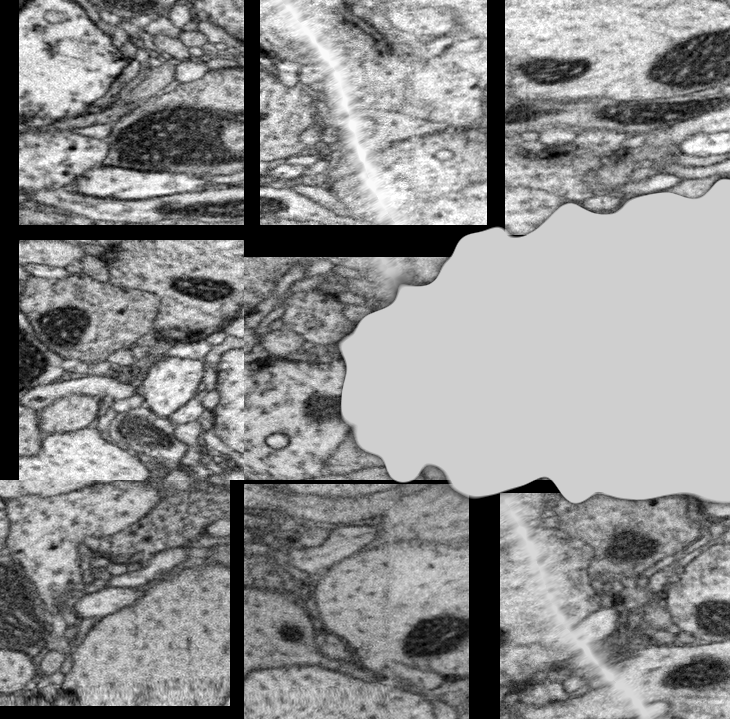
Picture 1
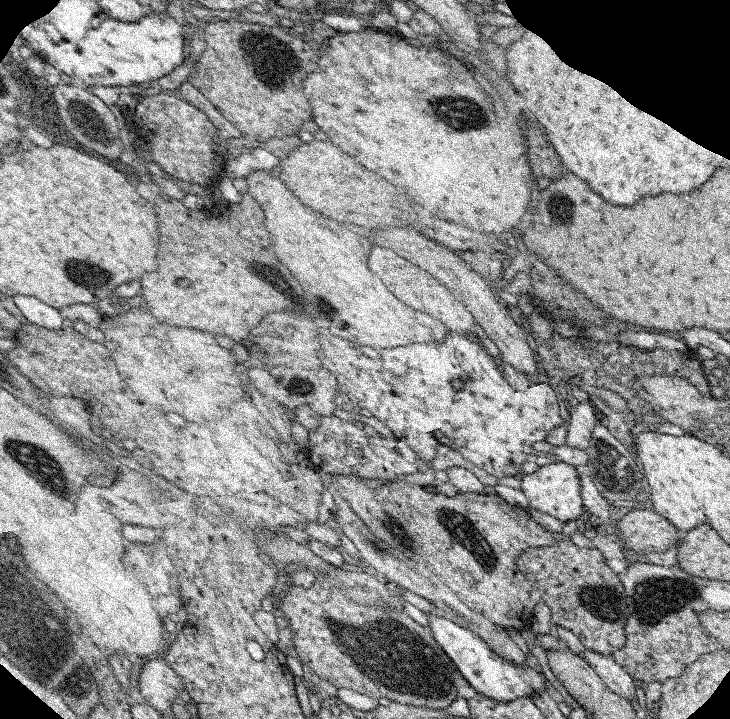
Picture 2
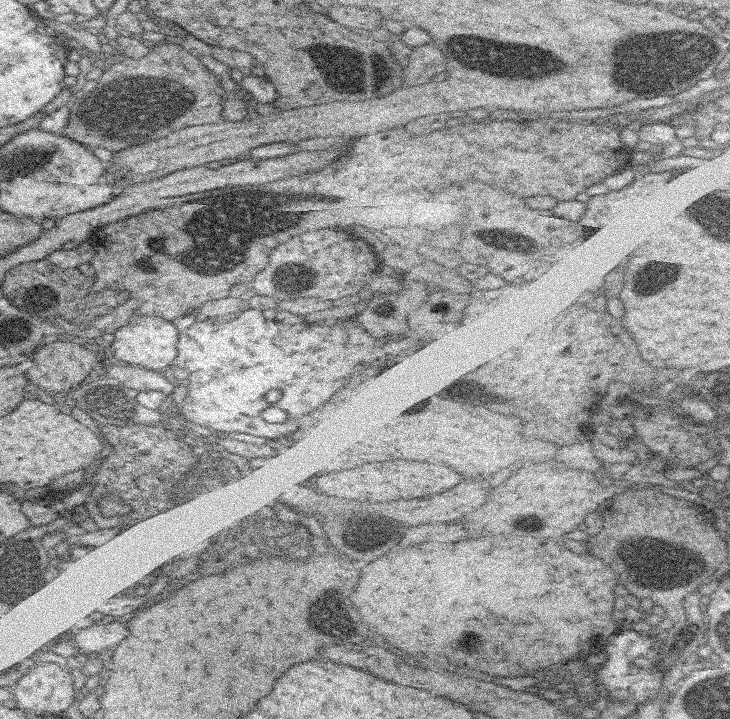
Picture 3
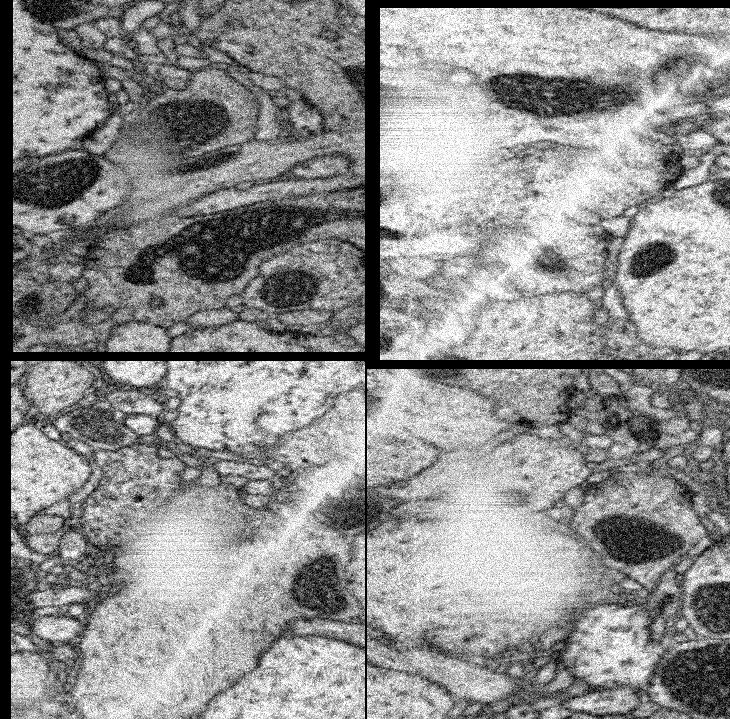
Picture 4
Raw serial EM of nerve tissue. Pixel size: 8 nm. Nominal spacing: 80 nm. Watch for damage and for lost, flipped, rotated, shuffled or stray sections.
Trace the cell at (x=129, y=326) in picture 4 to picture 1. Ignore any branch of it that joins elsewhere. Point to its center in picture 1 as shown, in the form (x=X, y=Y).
(x=169, y=383)

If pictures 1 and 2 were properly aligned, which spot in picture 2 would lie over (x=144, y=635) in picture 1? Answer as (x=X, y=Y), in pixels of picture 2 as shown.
(x=692, y=287)

